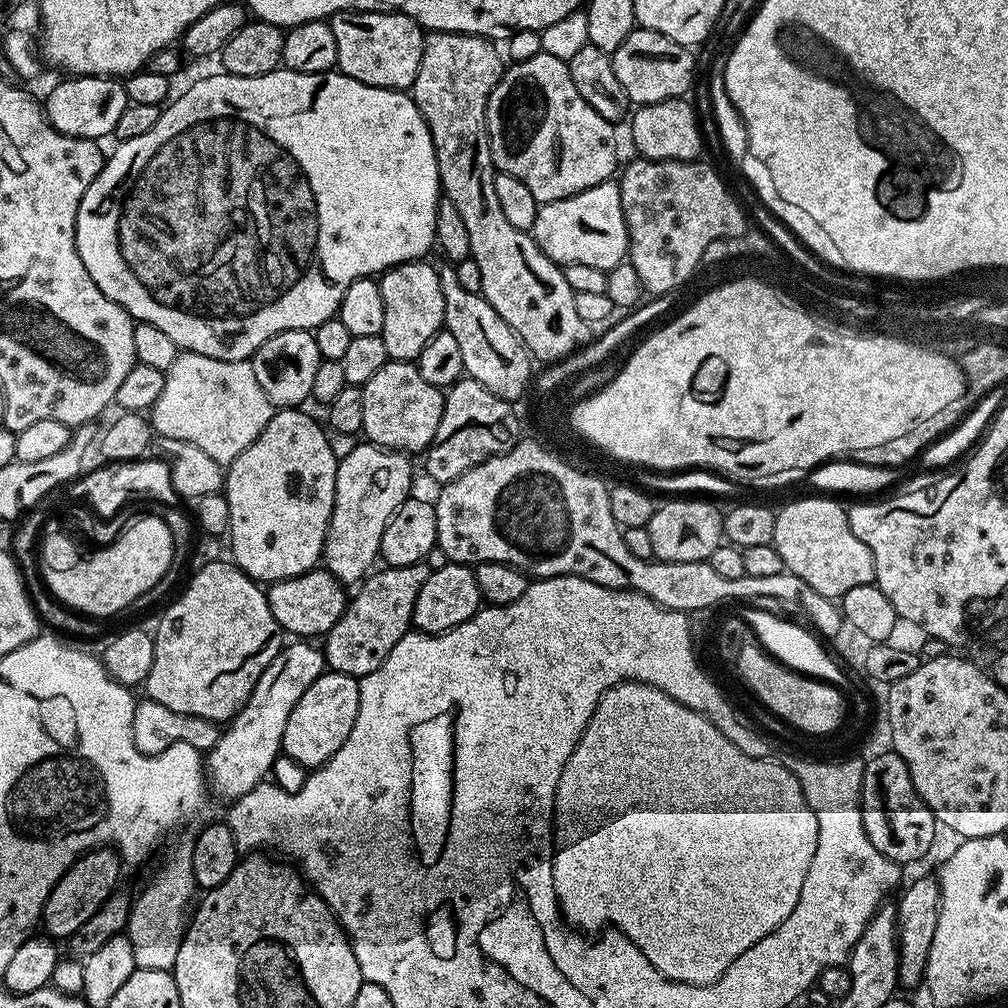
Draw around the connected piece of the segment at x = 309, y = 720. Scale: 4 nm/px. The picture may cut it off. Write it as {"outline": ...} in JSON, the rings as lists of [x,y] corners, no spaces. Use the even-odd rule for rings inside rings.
{"outline":[[[326,670],[298,698],[294,710],[290,710],[290,719],[286,722],[286,730],[282,734],[280,747],[283,755],[290,757],[301,767],[311,770],[325,764],[350,738],[350,730],[354,730],[354,718],[358,718],[360,705],[360,681],[350,674]]]}

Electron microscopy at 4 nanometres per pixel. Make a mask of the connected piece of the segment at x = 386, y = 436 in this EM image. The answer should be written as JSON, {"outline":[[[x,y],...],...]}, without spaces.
{"outline":[[[389,359],[362,387],[362,436],[367,443],[405,454],[427,450],[434,434],[438,434],[438,422],[442,422],[445,393],[430,386],[418,374],[415,363]]]}

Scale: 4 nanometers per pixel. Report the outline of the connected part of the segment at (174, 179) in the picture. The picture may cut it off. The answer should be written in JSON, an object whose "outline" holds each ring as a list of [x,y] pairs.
{"outline":[[[281,66],[275,72],[262,74],[258,78],[219,75],[194,81],[176,101],[173,99],[161,111],[158,122],[154,122],[154,127],[146,130],[146,134],[140,135],[139,138],[119,141],[115,145],[117,148],[113,150],[112,156],[110,152],[110,155],[105,159],[102,170],[96,175],[94,182],[90,182],[86,194],[82,194],[82,202],[78,206],[78,218],[76,219],[76,245],[78,246],[78,254],[82,258],[82,266],[86,266],[86,270],[90,270],[90,278],[94,278],[98,290],[102,290],[102,294],[106,294],[106,298],[122,305],[132,315],[133,321],[158,326],[158,330],[162,330],[168,337],[174,338],[177,349],[185,352],[202,354],[206,358],[218,358],[219,360],[248,360],[274,334],[294,330],[295,328],[314,330],[322,322],[333,319],[339,313],[342,298],[353,280],[372,278],[399,264],[409,264],[412,260],[427,257],[427,252],[433,251],[436,242],[436,208],[440,205],[442,199],[442,189],[436,151],[434,150],[434,142],[430,138],[430,130],[426,126],[418,106],[413,102],[407,91],[366,86],[354,78],[345,76],[339,70],[319,72],[318,74],[302,74],[301,72],[292,72],[290,69]]]}

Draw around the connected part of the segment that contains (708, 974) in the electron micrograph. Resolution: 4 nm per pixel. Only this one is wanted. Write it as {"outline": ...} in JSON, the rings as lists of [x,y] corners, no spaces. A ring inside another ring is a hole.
{"outline":[[[625,680],[616,684],[613,688],[607,688],[602,694],[602,698],[598,702],[598,706],[578,742],[578,746],[574,746],[574,754],[570,754],[566,766],[562,766],[562,778],[558,778],[558,790],[556,791],[554,810],[552,811],[552,830],[554,833],[552,873],[554,874],[554,894],[556,895],[556,903],[560,905],[561,917],[573,929],[584,934],[596,934],[609,926],[615,931],[626,934],[626,938],[630,938],[630,942],[634,942],[634,946],[638,946],[638,950],[642,950],[642,954],[646,954],[650,966],[654,966],[654,970],[658,970],[668,980],[682,982],[683,984],[714,983],[719,976],[723,976],[724,971],[738,958],[738,954],[746,954],[746,950],[750,950],[750,946],[754,946],[754,942],[766,938],[766,934],[770,934],[775,928],[782,926],[782,922],[786,922],[786,918],[790,918],[794,906],[798,906],[798,898],[802,894],[802,882],[806,882],[806,870],[810,870],[810,862],[814,862],[818,850],[818,818],[811,806],[808,805],[808,799],[804,796],[799,778],[789,770],[787,763],[781,762],[779,764],[778,761],[772,759],[742,754],[742,750],[738,750],[738,746],[734,746],[734,742],[730,738],[726,738],[726,734],[722,734],[722,730],[718,730],[718,726],[714,726],[714,722],[706,719],[701,712],[690,710],[690,706],[682,706],[682,702],[670,698],[662,690],[658,690],[654,686],[640,684],[637,680]]]}

